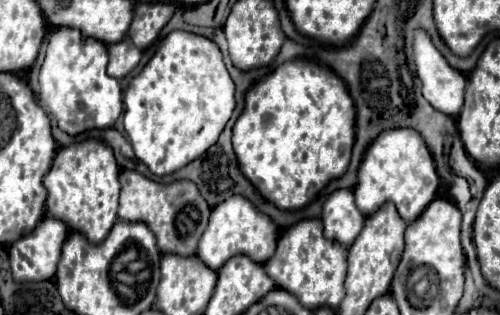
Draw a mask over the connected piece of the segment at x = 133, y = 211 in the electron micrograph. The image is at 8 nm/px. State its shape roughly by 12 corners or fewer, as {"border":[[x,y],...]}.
{"border":[[120,174],[118,218],[162,254],[194,256],[210,206],[196,184]]}

